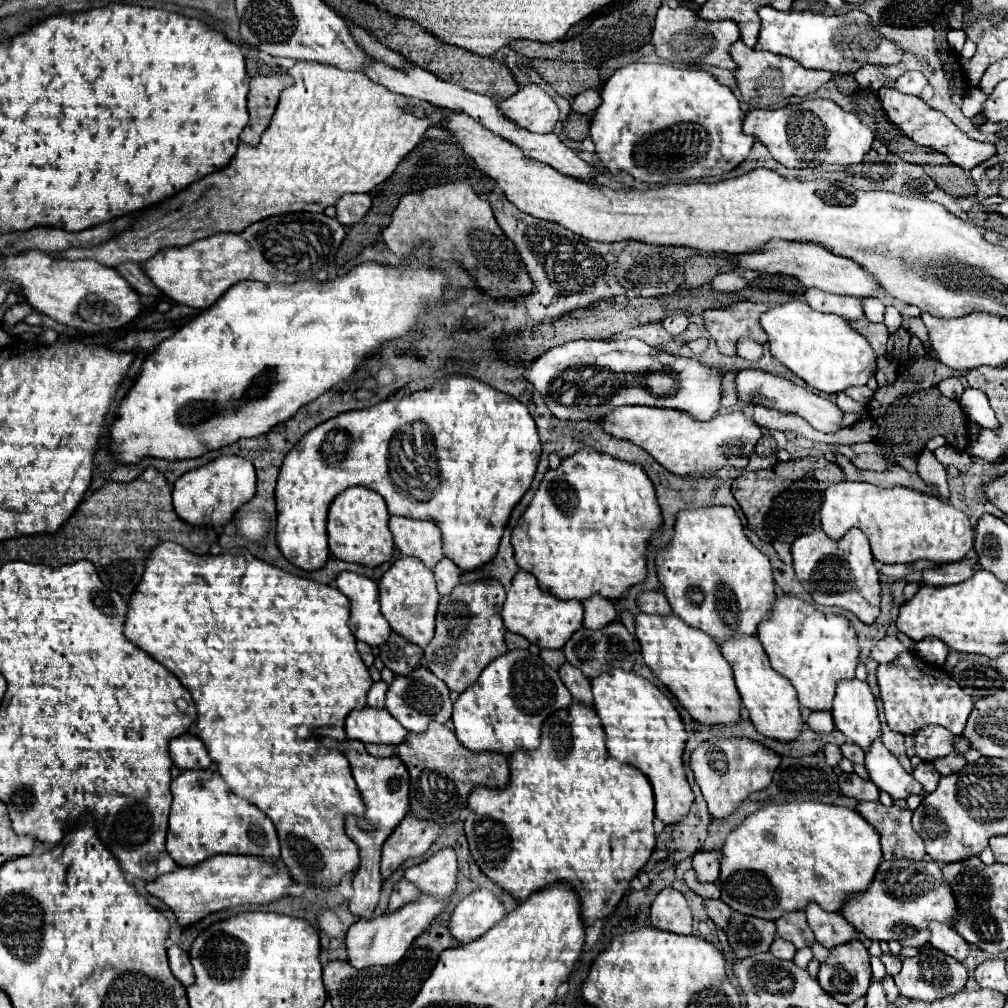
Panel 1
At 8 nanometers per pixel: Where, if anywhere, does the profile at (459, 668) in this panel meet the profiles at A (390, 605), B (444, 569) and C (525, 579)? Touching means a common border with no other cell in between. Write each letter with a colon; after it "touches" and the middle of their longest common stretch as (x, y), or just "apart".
A: touches (434, 624)
B: touches (452, 591)
C: touches (501, 611)

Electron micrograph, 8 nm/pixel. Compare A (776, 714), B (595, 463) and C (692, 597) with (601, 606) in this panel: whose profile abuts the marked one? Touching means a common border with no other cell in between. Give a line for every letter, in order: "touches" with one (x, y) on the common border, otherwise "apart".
A: apart
B: touches (600, 595)
C: apart

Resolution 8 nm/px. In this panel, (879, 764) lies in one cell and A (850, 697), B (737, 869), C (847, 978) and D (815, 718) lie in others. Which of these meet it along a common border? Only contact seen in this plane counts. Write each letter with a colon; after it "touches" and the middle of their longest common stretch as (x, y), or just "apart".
A: touches (872, 743)
B: apart
C: apart
D: apart

